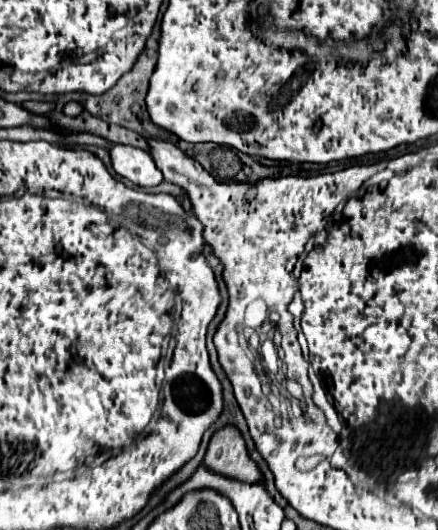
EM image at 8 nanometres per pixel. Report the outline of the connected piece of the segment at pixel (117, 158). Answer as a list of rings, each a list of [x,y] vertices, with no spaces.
[[[114,145],[110,149],[114,171],[134,185],[154,187],[162,183],[162,173],[156,169],[148,151],[130,147],[130,145]]]

